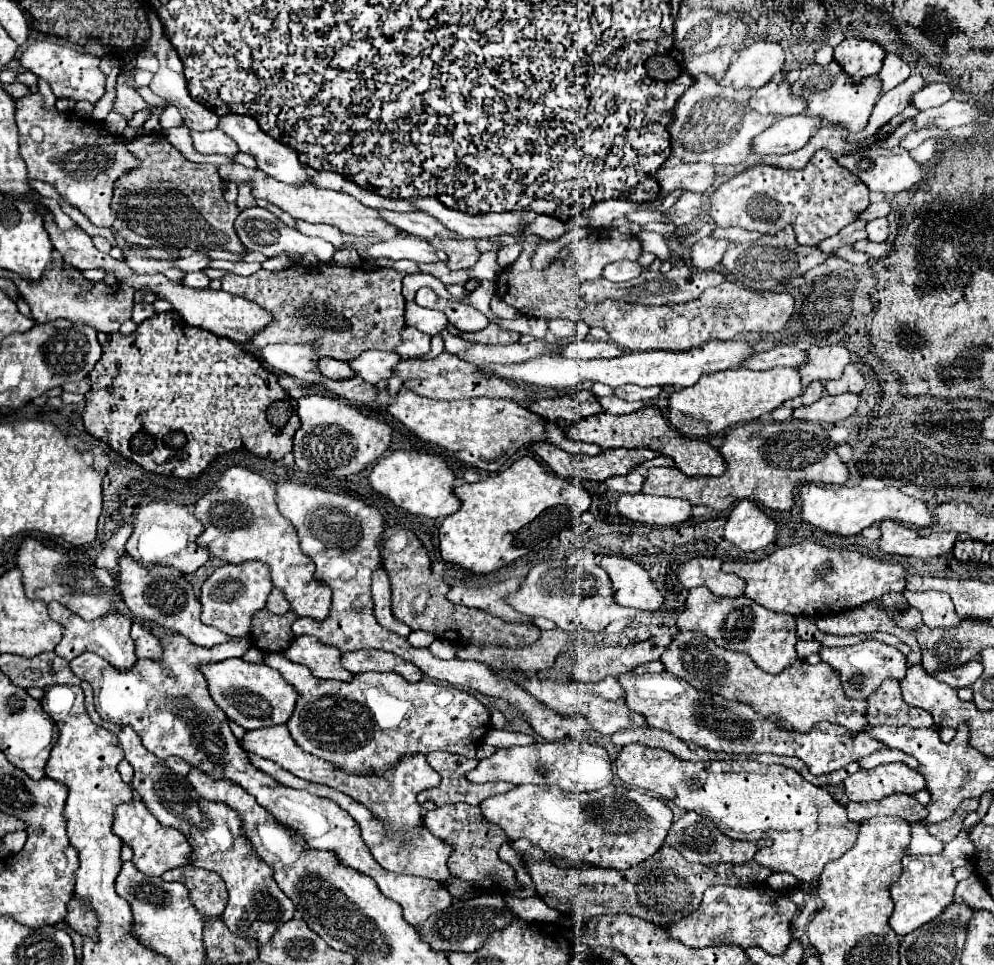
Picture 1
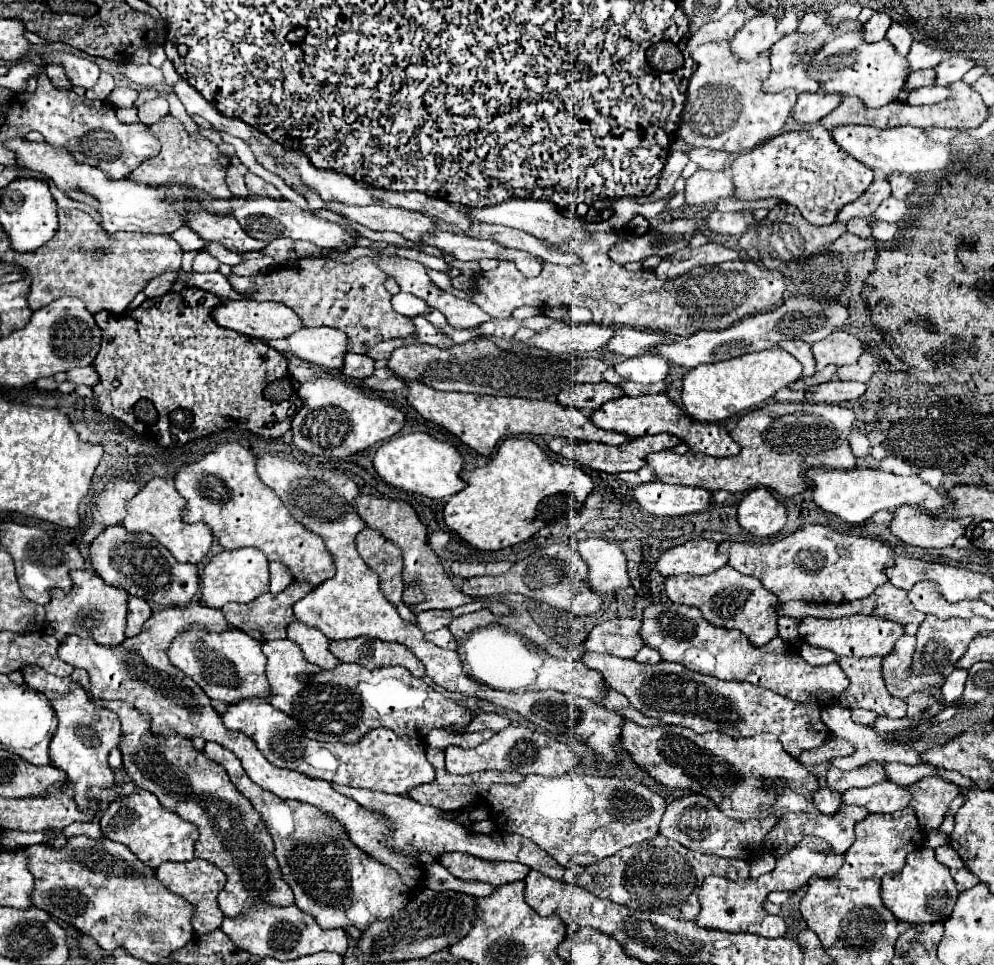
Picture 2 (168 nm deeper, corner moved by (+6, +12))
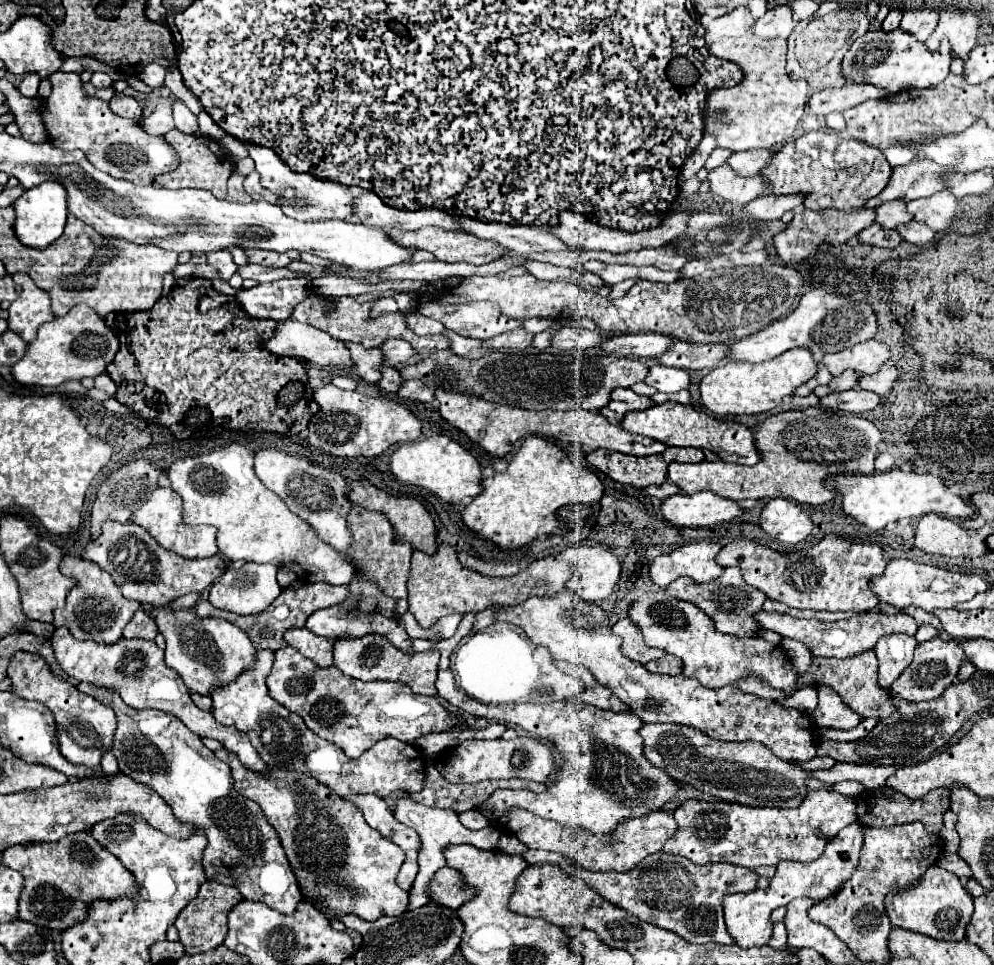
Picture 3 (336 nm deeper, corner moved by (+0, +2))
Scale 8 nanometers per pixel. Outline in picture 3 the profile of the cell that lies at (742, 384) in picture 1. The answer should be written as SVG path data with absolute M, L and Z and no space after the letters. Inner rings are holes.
M791 349L765 363L725 363L701 381L701 403L703 407L719 417L739 417L771 411L781 405L785 395L791 395L799 385L807 383L817 373L817 363L807 349Z

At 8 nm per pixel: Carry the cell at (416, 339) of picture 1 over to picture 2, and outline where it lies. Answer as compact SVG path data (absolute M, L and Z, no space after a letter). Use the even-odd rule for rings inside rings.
M413 317L413 323L415 323L415 337L409 339L411 343L429 343L429 345L435 345L441 349L449 349L455 345L451 337L447 337L441 329L433 327L427 319Z

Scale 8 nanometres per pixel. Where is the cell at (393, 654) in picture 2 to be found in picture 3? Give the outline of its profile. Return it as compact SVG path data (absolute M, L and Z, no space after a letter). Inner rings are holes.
M365 635L363 639L341 639L341 643L335 643L335 667L343 675L361 681L403 681L419 695L437 695L437 665L437 651L403 655L401 651L395 651L395 647L391 647L383 635Z

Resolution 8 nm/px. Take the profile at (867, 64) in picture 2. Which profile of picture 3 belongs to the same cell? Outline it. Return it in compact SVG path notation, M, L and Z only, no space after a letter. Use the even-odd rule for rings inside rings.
M877 29L859 37L851 45L847 55L843 57L841 71L851 83L869 83L883 89L885 95L895 95L907 89L927 89L931 85L941 83L949 75L951 61L953 57L947 41L943 41L941 47L935 53L931 53L923 43L911 39L911 35L903 35L903 31L899 29L889 33Z

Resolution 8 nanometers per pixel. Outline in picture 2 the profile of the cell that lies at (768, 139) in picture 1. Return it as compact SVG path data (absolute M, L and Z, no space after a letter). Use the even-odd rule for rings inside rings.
M825 91L801 93L795 103L795 121L809 125L817 123L825 115L829 115L839 103L841 103L839 93L825 93Z

